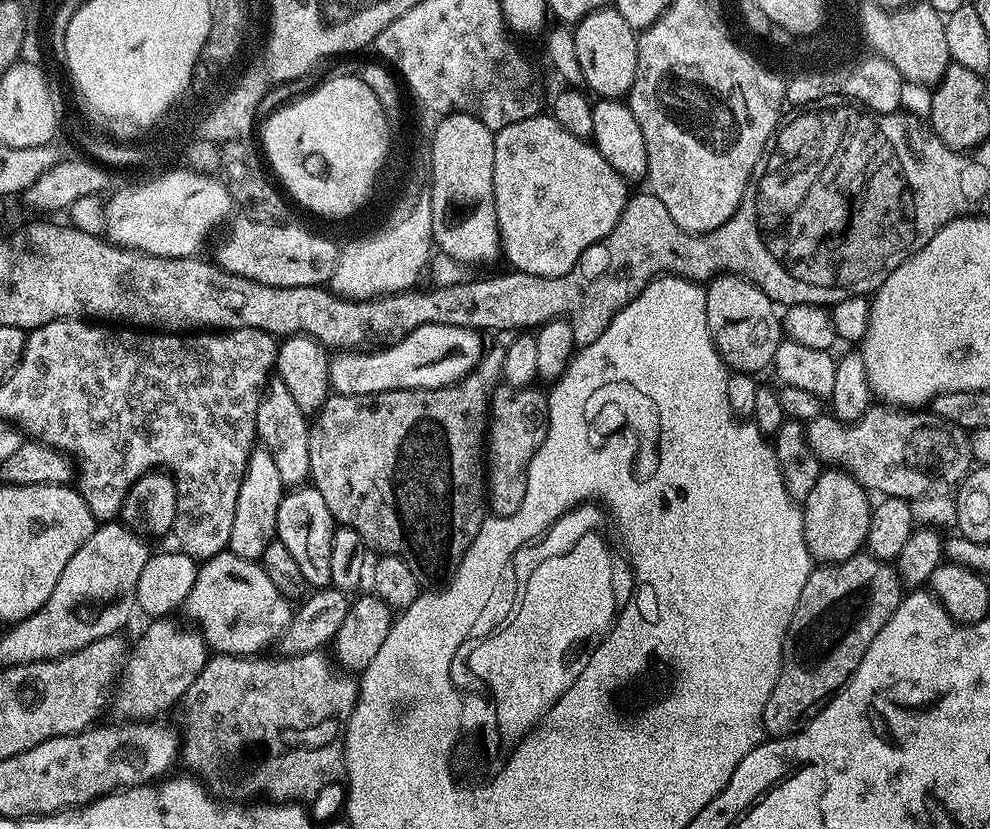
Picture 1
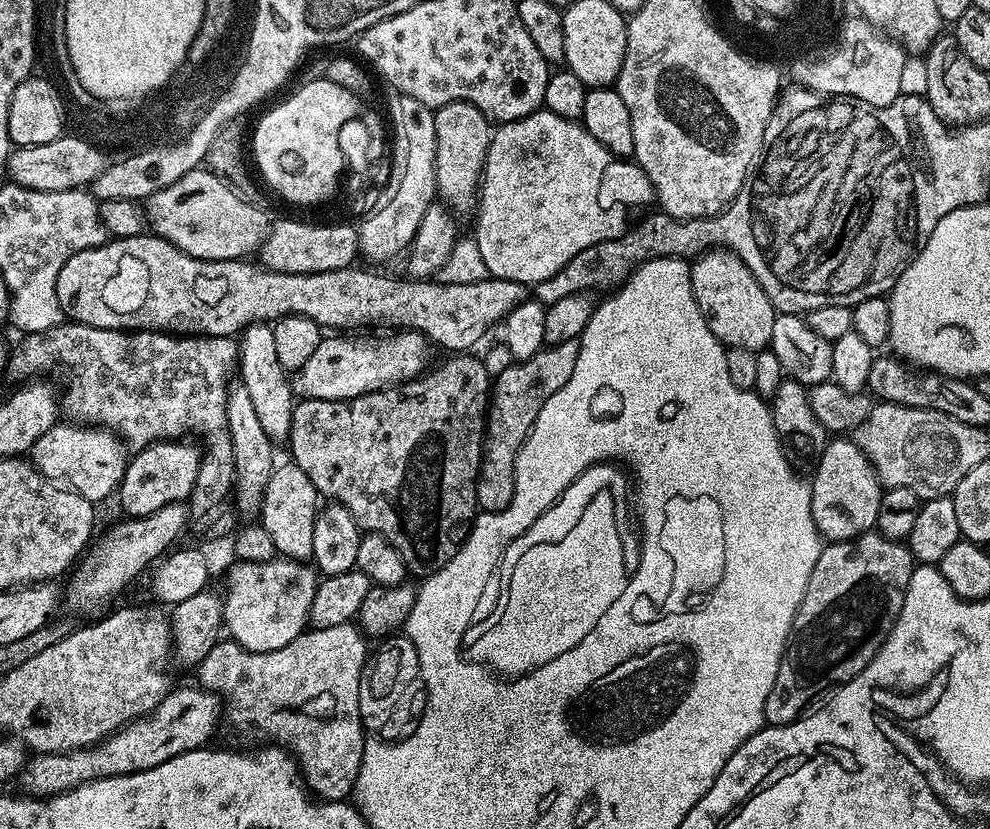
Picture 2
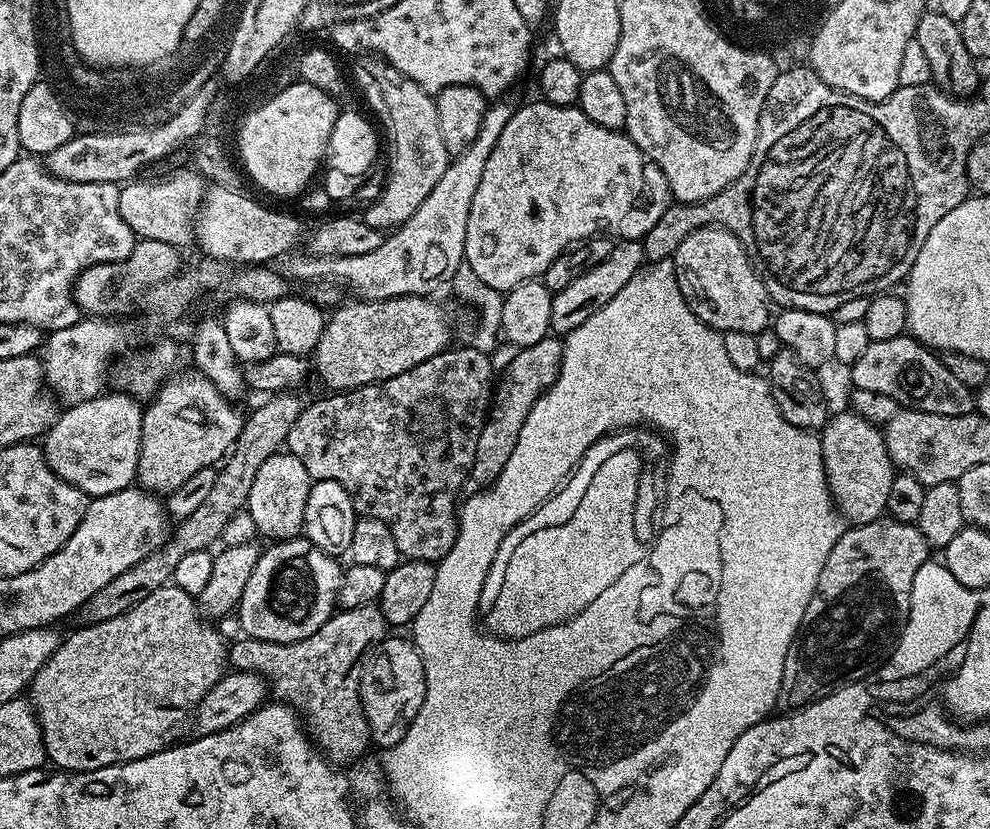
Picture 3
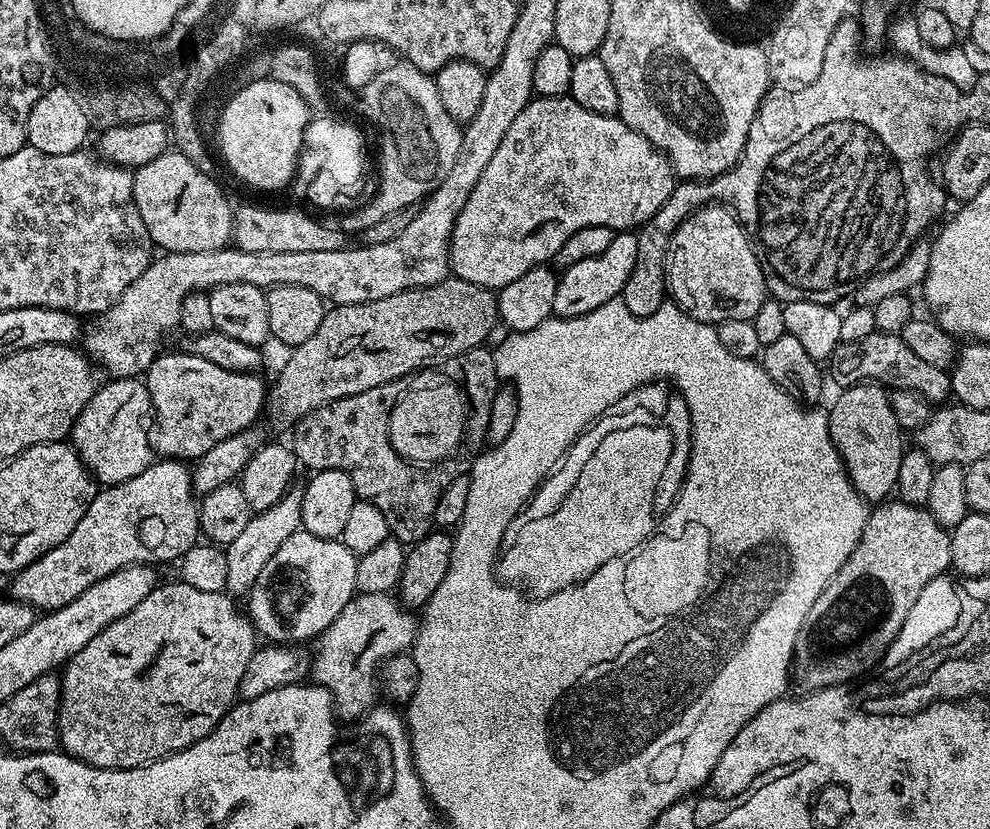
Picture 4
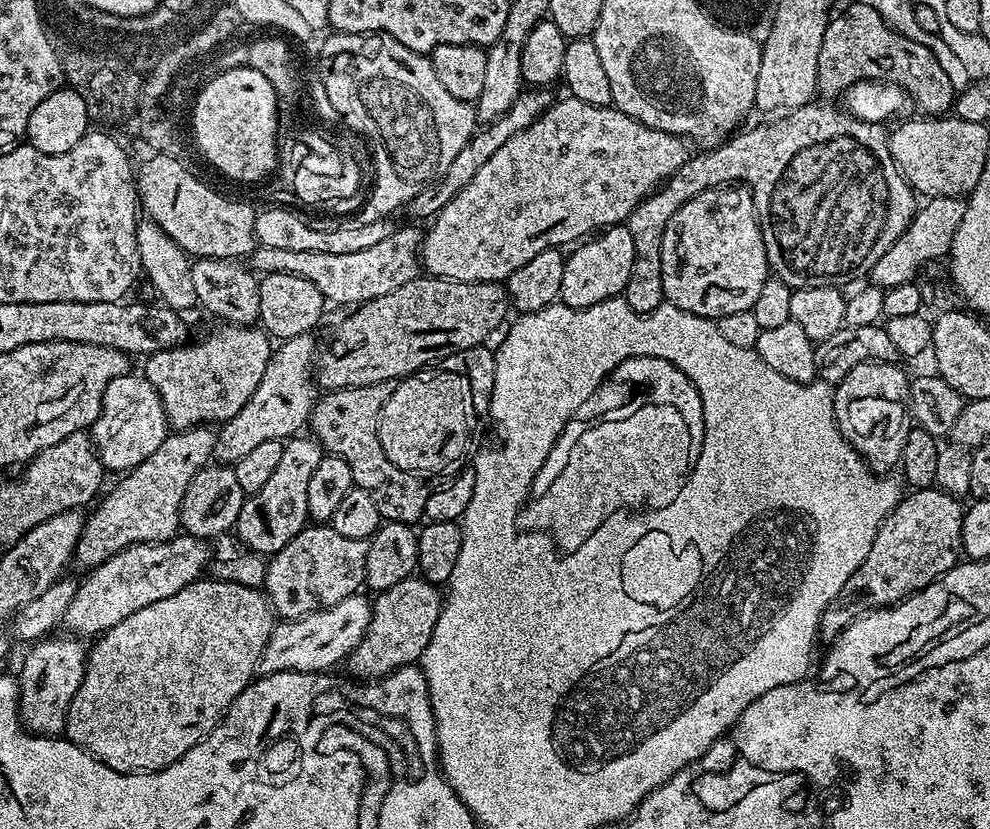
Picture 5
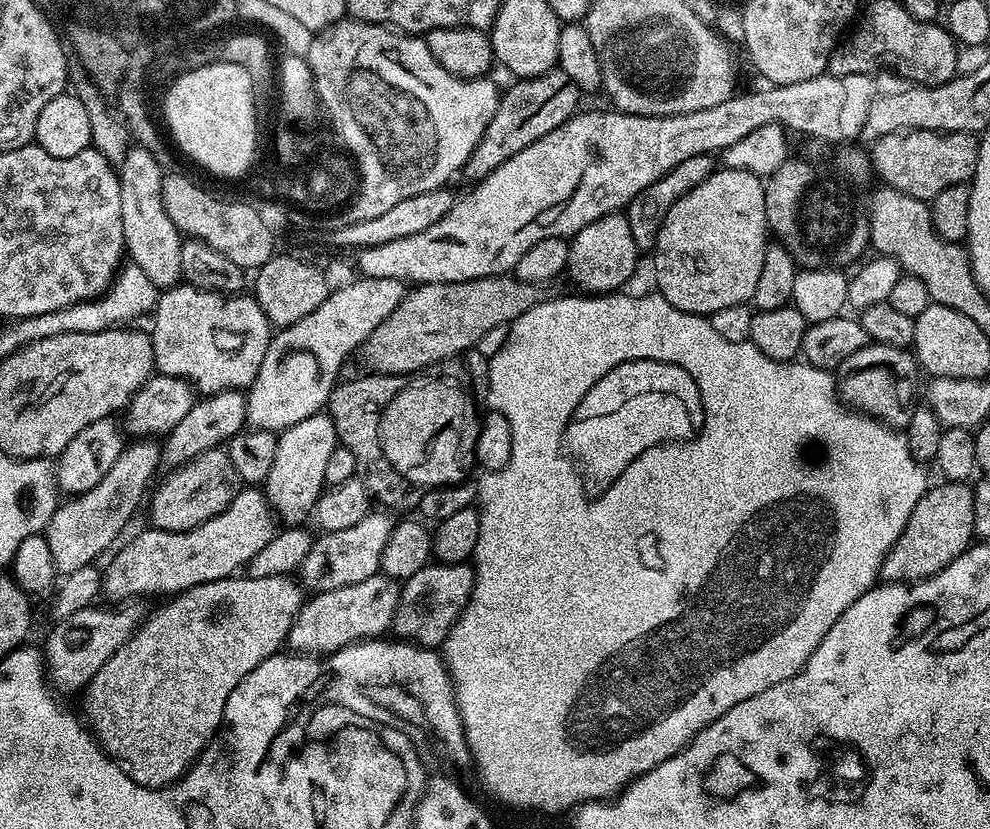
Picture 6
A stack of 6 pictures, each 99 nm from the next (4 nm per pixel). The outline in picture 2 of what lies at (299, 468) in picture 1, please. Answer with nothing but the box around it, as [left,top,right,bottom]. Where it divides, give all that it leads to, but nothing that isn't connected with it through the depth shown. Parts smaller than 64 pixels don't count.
[238,324,294,442]

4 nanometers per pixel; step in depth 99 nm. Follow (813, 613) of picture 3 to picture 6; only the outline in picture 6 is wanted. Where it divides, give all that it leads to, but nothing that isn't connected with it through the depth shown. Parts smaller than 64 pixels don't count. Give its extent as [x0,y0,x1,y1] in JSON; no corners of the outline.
[879,482,974,582]

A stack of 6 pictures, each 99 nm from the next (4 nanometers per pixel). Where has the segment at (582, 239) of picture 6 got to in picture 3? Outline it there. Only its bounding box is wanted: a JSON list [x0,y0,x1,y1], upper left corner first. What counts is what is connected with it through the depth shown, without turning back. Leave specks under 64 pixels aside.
[550,240,646,334]

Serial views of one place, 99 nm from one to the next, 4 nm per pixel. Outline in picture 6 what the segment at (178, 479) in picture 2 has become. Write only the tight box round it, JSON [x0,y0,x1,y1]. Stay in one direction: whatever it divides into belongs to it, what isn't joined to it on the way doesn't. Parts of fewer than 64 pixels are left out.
[150,282,274,394]

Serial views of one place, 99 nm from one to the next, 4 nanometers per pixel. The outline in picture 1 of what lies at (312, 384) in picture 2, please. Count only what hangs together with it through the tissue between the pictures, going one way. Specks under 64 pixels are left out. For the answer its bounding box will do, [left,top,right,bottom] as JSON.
[328,324,484,396]

